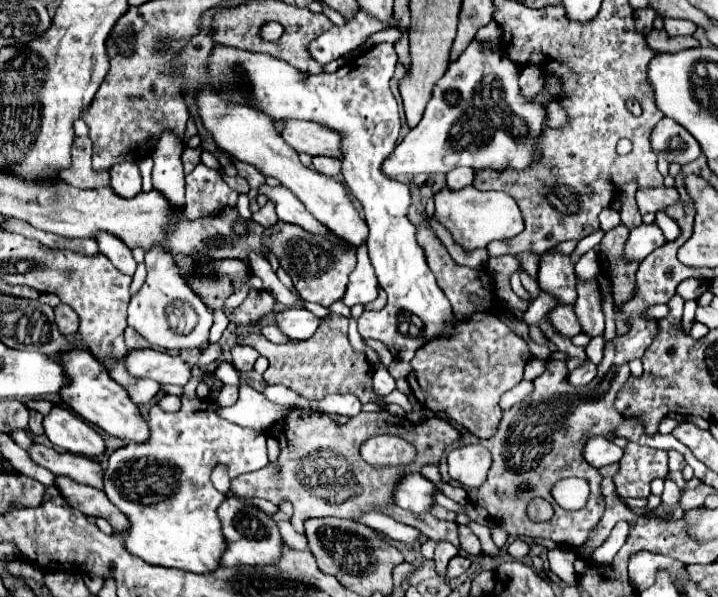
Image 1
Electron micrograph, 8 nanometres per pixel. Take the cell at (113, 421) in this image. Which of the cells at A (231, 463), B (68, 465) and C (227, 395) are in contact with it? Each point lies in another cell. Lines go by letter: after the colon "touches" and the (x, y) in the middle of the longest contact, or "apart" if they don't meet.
A: touches (145, 439)
B: apart
C: apart

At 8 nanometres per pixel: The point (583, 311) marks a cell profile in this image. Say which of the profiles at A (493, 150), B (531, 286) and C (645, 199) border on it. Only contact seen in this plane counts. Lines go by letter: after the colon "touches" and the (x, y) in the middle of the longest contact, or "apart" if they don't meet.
A: apart
B: apart
C: apart

